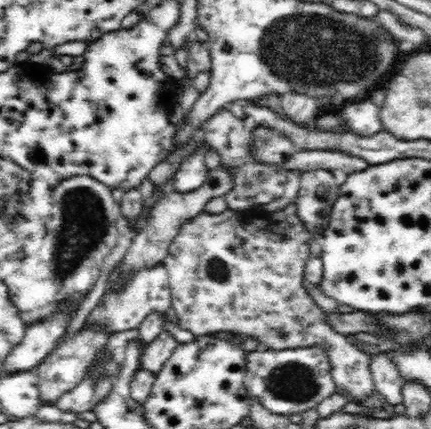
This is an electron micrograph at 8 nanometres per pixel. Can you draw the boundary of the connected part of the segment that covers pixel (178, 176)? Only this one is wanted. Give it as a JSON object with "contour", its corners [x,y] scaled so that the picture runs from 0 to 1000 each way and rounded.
{"contour":[[[471,331],[459,338],[439,371],[425,375],[404,403],[401,434],[406,434],[406,441],[401,445],[434,450],[452,445],[476,427],[485,394],[480,394],[473,373],[487,345],[480,331]]]}

